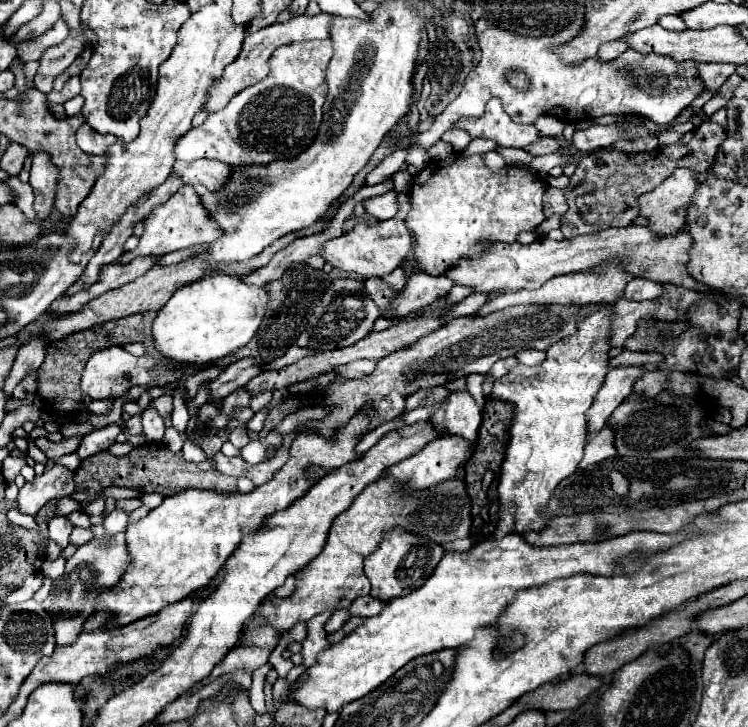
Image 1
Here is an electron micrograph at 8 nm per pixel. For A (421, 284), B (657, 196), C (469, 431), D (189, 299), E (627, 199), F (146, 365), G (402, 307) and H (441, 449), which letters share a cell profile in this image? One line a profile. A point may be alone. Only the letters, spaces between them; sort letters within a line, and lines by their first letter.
A G
B
C
D
E
F
H

